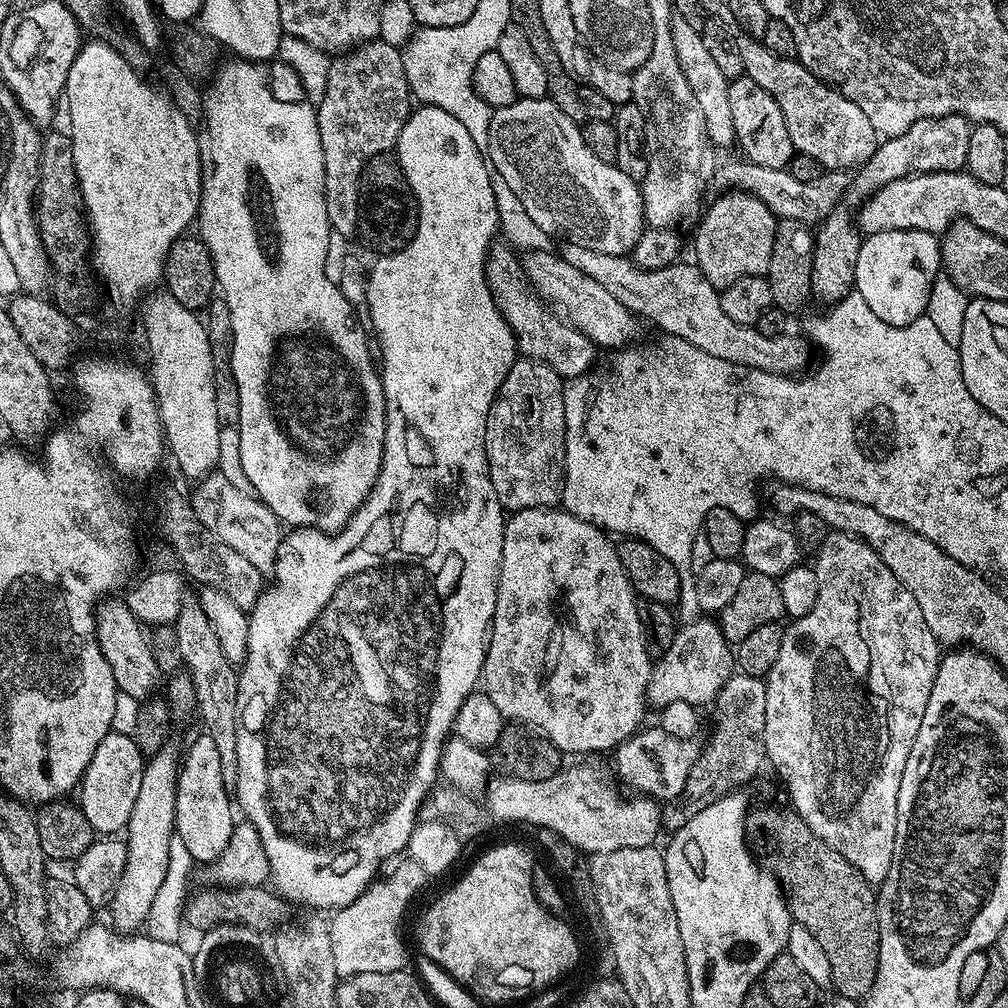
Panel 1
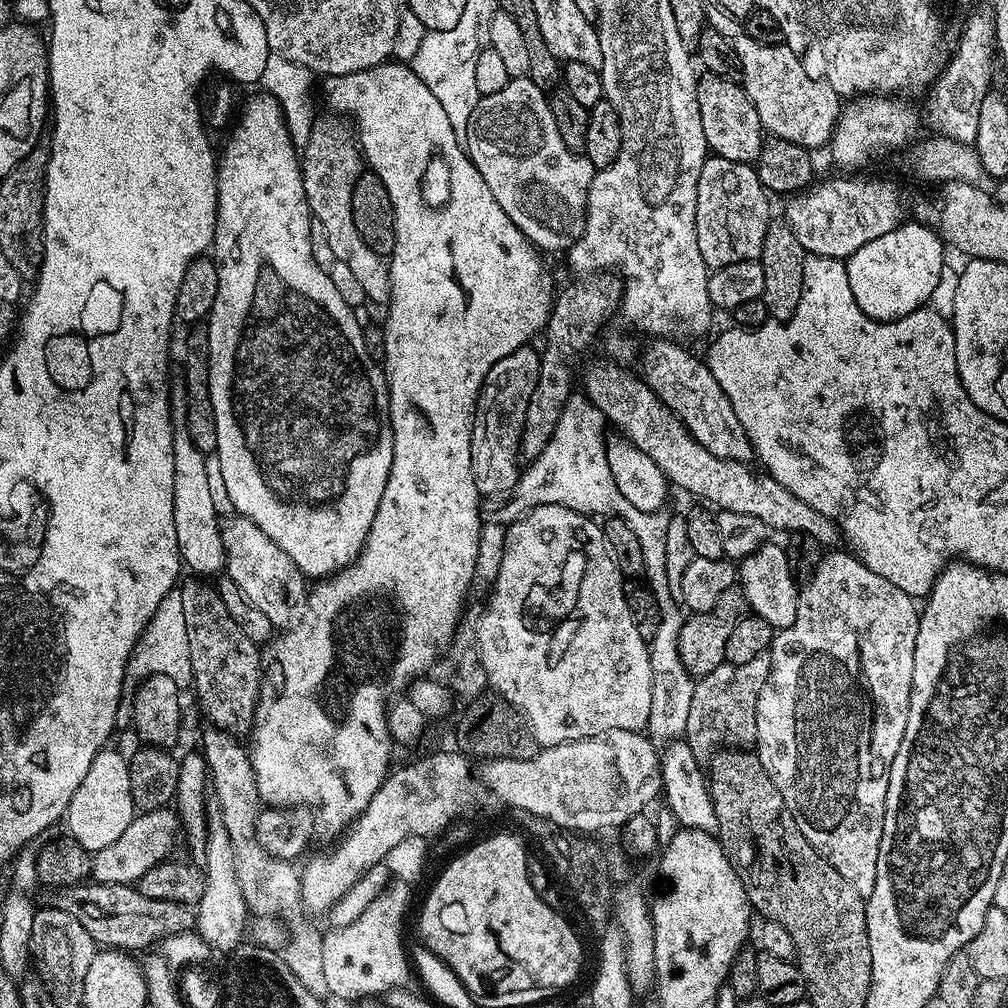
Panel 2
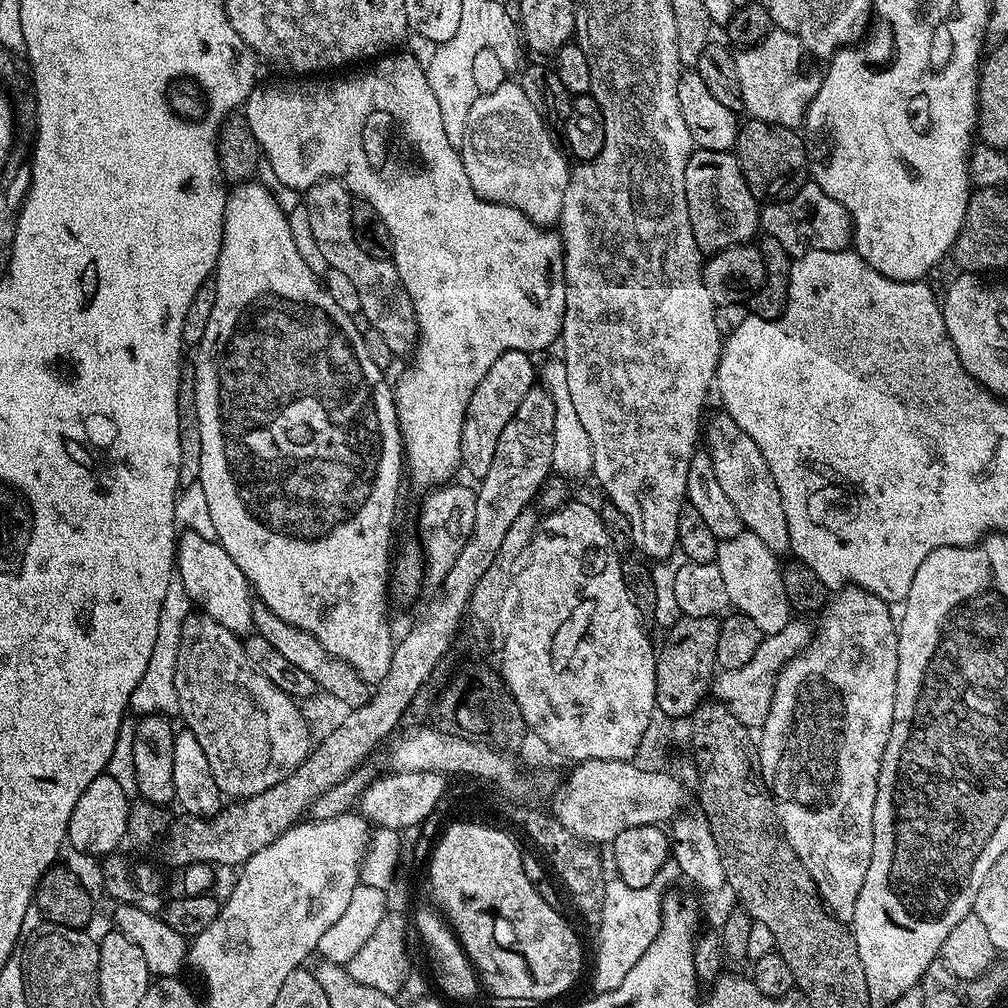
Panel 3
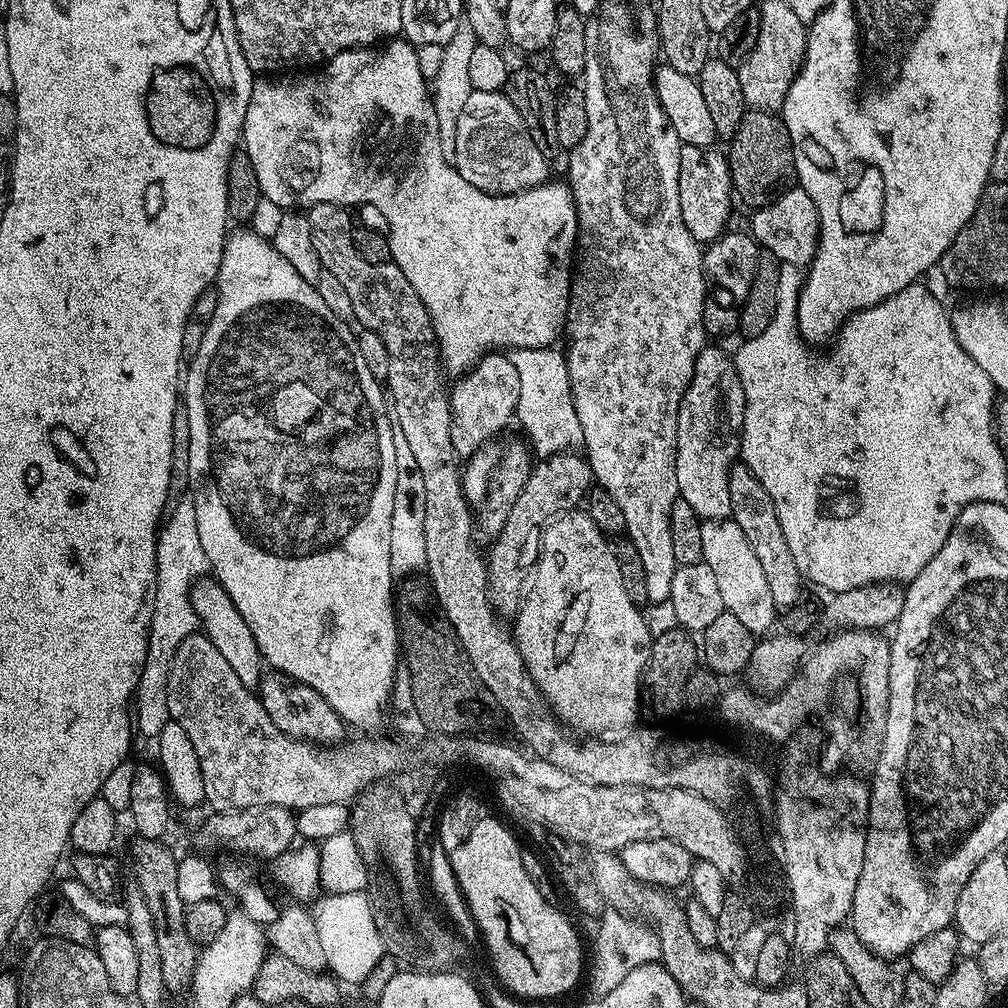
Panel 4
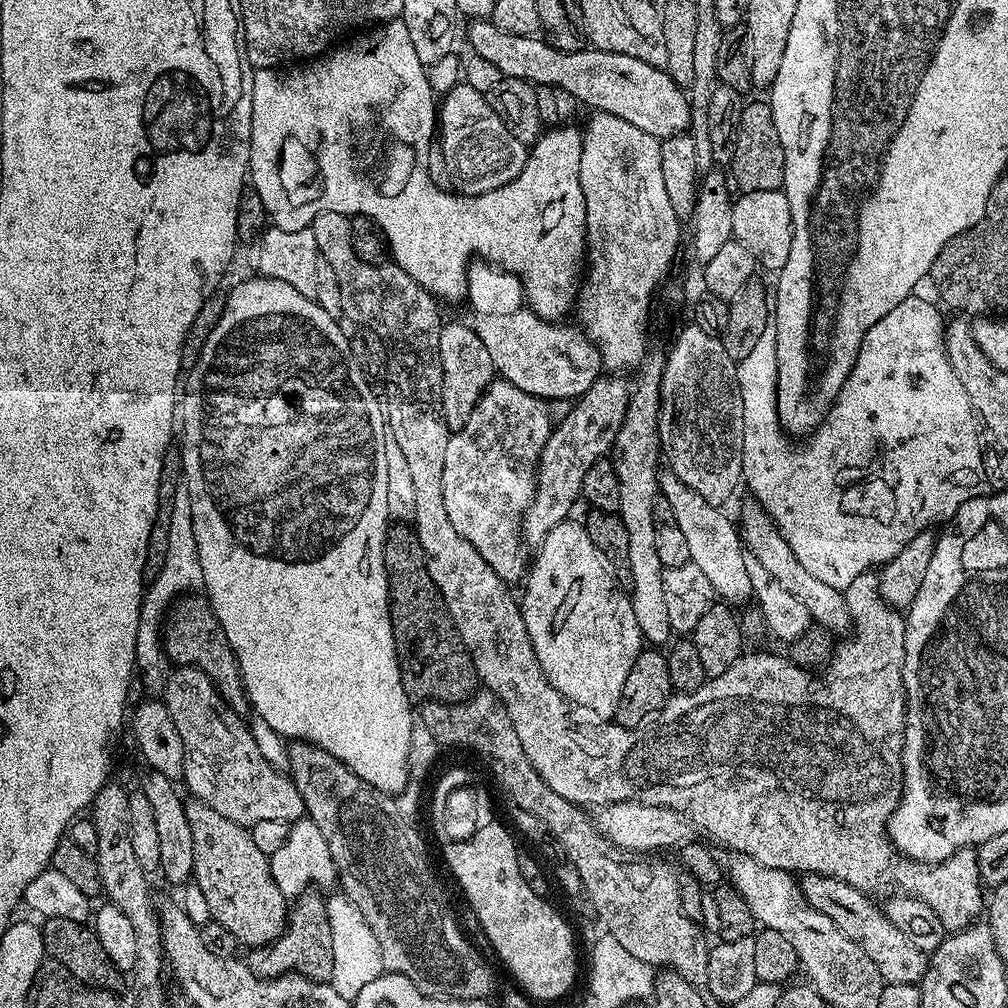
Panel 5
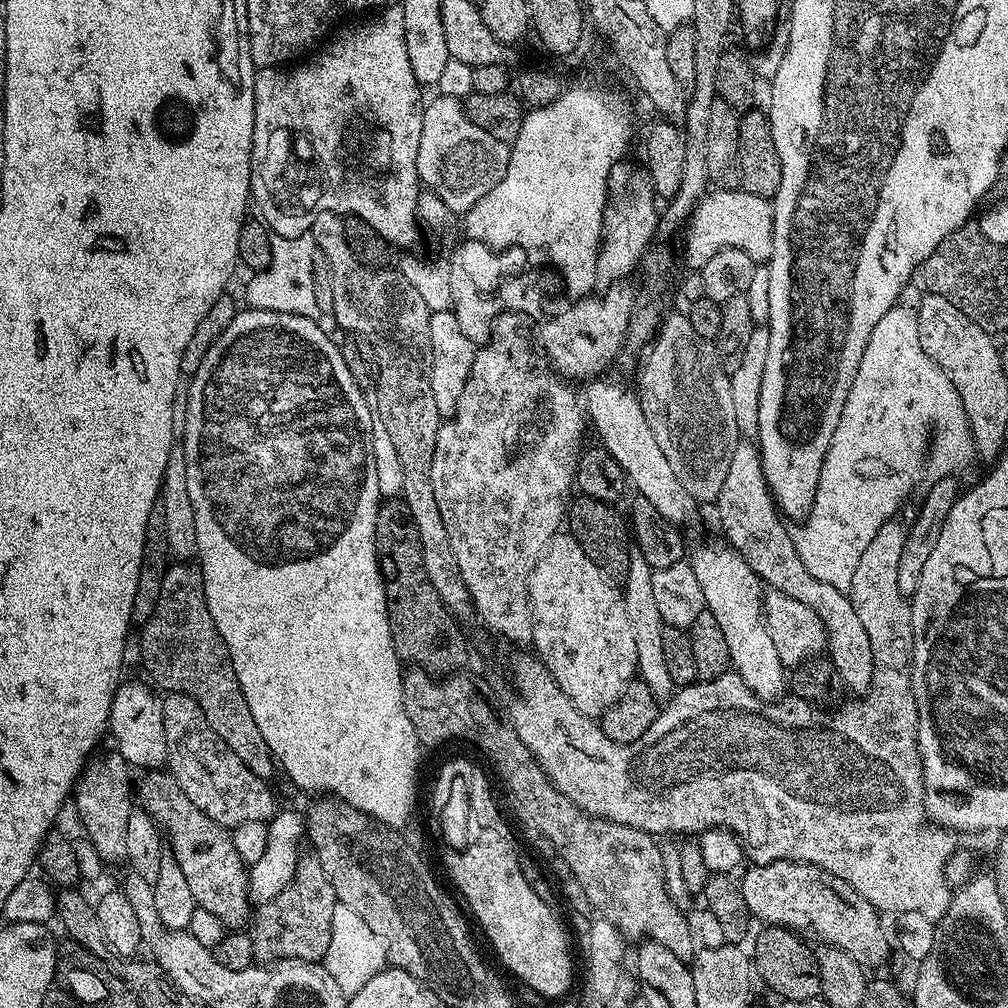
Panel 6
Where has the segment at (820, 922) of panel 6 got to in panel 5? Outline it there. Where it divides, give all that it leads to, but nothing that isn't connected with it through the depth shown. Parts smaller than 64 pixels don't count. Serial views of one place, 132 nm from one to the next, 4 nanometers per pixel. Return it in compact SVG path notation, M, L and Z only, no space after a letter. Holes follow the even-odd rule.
M808 874L799 881L799 885L806 902L810 906L814 906L814 910L818 910L818 914L826 914L826 918L830 918L830 922L834 922L838 926L838 930L842 930L842 934L846 934L846 938L850 938L850 942L854 942L858 946L862 946L862 950L866 950L866 958L870 958L870 962L874 962L874 966L878 966L878 974L885 982L919 985L920 981L924 979L929 957L918 946L914 946L912 939L906 934L902 934L902 930L898 930L898 926L894 926L894 922L890 922L887 911L882 910L881 905L879 908L878 905L872 904L873 897L869 893L858 890L854 886L850 886L850 882L842 882L833 876Z

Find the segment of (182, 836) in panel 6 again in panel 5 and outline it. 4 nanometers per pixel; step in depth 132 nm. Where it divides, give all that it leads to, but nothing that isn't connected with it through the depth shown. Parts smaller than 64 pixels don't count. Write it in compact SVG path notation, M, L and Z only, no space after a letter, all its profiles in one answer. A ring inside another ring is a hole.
M188 798L184 806L194 846L191 879L198 890L202 890L212 919L226 926L226 930L230 930L241 945L248 944L249 949L277 940L288 922L290 904L274 882L270 856L258 850L245 825L222 818L222 814L206 806L206 802Z

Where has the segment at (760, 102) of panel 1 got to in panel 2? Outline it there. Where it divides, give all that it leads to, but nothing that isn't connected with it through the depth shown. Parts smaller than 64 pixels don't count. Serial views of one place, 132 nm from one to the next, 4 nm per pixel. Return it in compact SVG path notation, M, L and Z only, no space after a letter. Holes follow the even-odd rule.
M705 71L696 81L698 114L702 114L702 130L706 133L706 142L715 155L730 158L730 162L752 164L762 150L766 133L758 118L758 110L744 92L743 83L727 76L719 76Z

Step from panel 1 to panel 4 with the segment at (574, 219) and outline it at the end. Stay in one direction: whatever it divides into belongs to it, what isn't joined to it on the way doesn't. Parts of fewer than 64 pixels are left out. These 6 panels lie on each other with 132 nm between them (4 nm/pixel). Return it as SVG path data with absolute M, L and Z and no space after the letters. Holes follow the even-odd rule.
M474 90L470 98L466 98L466 106L462 106L462 114L458 114L458 134L454 154L458 174L462 174L462 178L466 178L466 182L470 182L470 186L474 186L480 194L509 196L511 192L533 188L549 179L549 157L544 156L542 150L538 150L538 146L534 146L534 138L528 133L522 114L514 106L511 95L503 91L477 92Z

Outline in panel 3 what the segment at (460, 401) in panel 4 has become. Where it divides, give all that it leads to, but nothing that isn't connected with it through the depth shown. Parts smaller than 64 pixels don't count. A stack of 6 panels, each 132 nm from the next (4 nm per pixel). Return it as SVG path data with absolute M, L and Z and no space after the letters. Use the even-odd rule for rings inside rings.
M510 350L486 370L486 378L478 382L478 390L468 403L468 413L462 422L462 442L460 443L460 463L463 471L469 472L473 478L479 478L490 470L490 462L494 458L494 450L498 446L498 438L502 430L506 430L506 422L514 418L514 410L522 406L522 398L530 394L537 383L538 368L532 365L533 357L526 352Z

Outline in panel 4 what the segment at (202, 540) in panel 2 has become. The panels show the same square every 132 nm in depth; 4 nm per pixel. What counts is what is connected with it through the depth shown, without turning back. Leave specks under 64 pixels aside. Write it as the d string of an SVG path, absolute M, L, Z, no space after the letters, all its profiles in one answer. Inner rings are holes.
M200 578L192 585L192 605L202 632L221 651L222 658L233 667L234 674L242 681L242 686L255 691L264 673L263 659L254 640L254 634L250 634L250 626L246 618L238 614L230 594L226 594L226 590L215 578Z

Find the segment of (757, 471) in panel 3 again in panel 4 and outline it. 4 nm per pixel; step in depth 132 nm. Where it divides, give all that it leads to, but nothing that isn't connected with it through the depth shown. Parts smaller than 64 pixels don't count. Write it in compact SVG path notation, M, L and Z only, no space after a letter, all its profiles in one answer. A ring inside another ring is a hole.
M742 462L732 465L730 474L730 506L732 519L742 526L742 534L746 534L746 542L754 549L758 563L766 574L766 583L770 585L770 595L774 597L777 609L786 610L794 606L794 602L802 598L800 584L802 577L798 565L794 563L794 554L790 554L790 545L786 542L786 534L782 534L782 522L778 522L778 510L774 510L774 502L762 486L762 482Z

